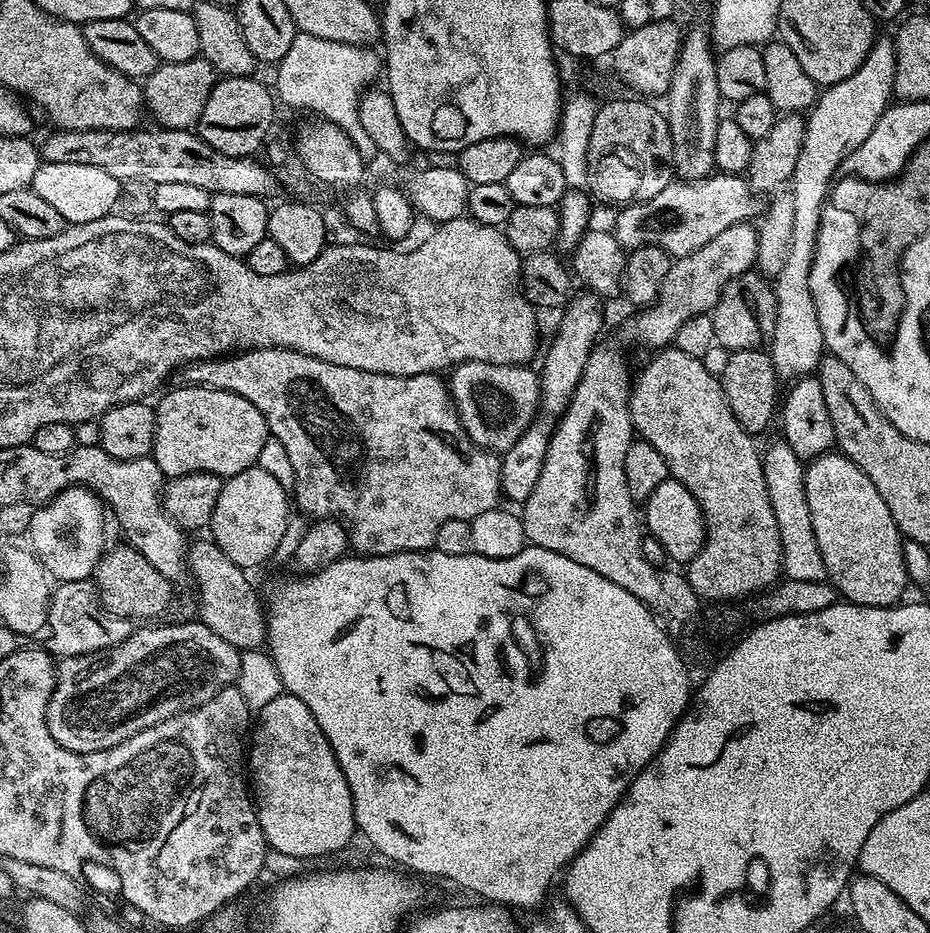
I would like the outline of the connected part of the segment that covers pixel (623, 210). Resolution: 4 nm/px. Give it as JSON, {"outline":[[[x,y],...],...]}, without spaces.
{"outline":[[[720,172],[719,174],[709,174],[703,180],[695,182],[673,182],[662,190],[662,194],[654,194],[652,200],[638,202],[637,204],[625,204],[619,209],[616,216],[616,228],[614,235],[617,242],[626,250],[634,248],[647,248],[655,245],[663,252],[668,253],[669,257],[679,258],[686,254],[694,254],[710,238],[718,238],[722,230],[726,230],[735,224],[755,221],[761,217],[766,207],[765,201],[757,193],[753,192],[748,186],[748,181],[743,175],[731,172]]]}

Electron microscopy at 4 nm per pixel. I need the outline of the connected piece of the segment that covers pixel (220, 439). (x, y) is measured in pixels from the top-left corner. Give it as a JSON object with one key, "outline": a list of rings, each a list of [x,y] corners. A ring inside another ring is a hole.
{"outline":[[[176,386],[161,398],[156,409],[156,437],[151,457],[164,471],[165,477],[185,476],[195,472],[209,472],[221,478],[238,474],[242,470],[253,467],[262,454],[262,446],[270,438],[266,418],[246,398],[233,392],[217,388],[190,388]]]}

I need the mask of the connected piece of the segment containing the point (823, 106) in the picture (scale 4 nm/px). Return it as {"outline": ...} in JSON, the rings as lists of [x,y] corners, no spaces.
{"outline":[[[877,39],[862,66],[858,66],[850,78],[842,78],[842,82],[827,85],[817,95],[815,104],[807,113],[802,154],[798,154],[798,166],[794,166],[790,181],[794,227],[791,230],[789,254],[786,255],[781,272],[774,277],[776,325],[770,341],[770,355],[781,381],[795,382],[802,376],[813,375],[826,355],[822,326],[818,326],[818,314],[814,310],[814,298],[810,294],[808,281],[816,253],[820,214],[829,199],[830,189],[837,179],[842,162],[850,153],[858,150],[866,138],[870,138],[870,130],[874,130],[890,106],[894,96],[892,87],[895,69],[895,43],[891,39]]]}

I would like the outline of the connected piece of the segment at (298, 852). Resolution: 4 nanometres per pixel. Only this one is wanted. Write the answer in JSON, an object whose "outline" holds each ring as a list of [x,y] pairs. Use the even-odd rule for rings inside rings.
{"outline":[[[281,694],[262,706],[250,732],[250,751],[246,760],[250,765],[256,817],[262,826],[262,834],[268,840],[269,849],[299,858],[328,856],[331,852],[342,851],[351,842],[352,835],[357,835],[354,802],[352,791],[346,782],[346,774],[322,726],[318,726],[306,702],[302,702],[297,696]]]}

